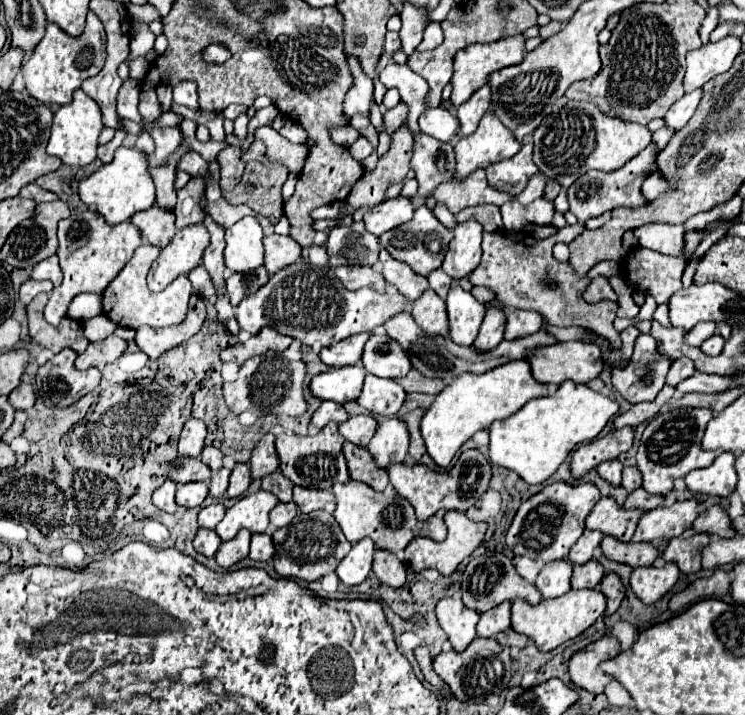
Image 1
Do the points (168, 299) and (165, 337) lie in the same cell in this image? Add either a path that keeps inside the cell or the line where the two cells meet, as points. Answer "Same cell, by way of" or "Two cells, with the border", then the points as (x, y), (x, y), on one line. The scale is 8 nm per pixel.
Two cells, with the border (136, 329), (141, 326), (159, 329), (179, 325), (186, 318), (188, 303), (193, 293)

